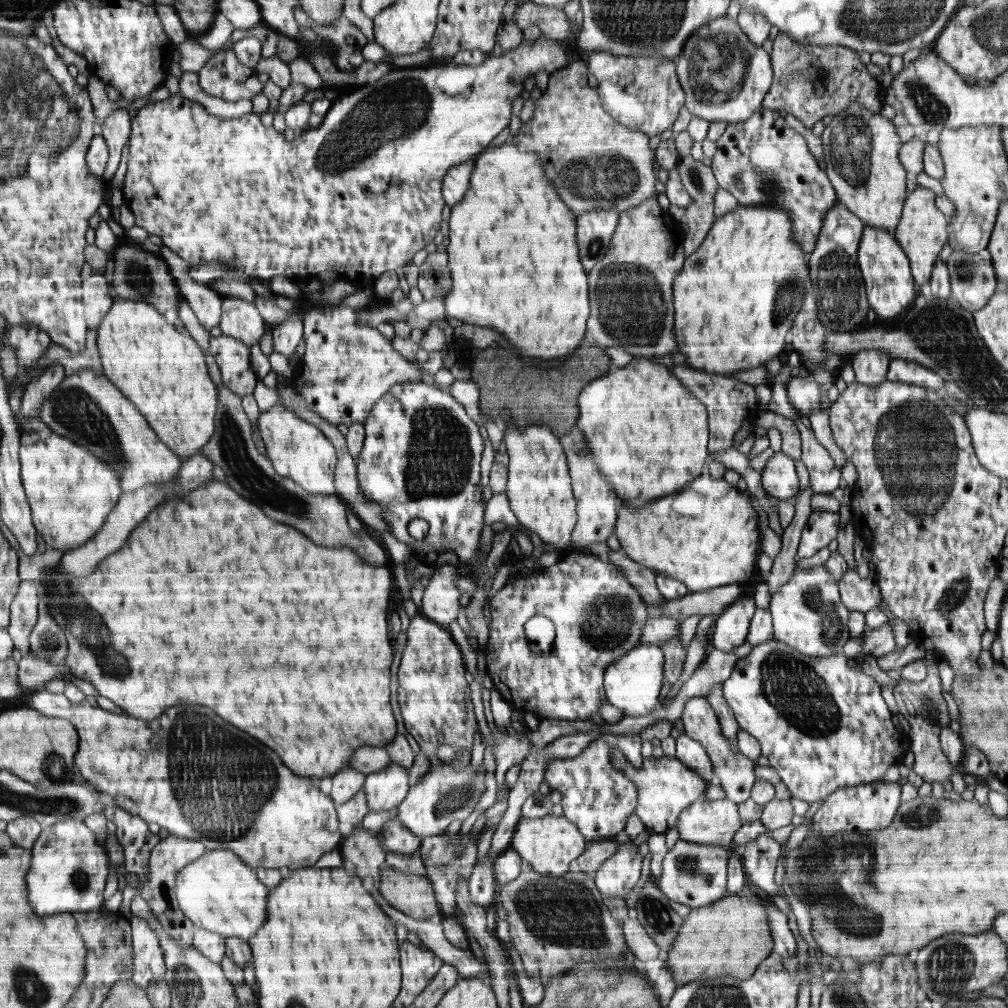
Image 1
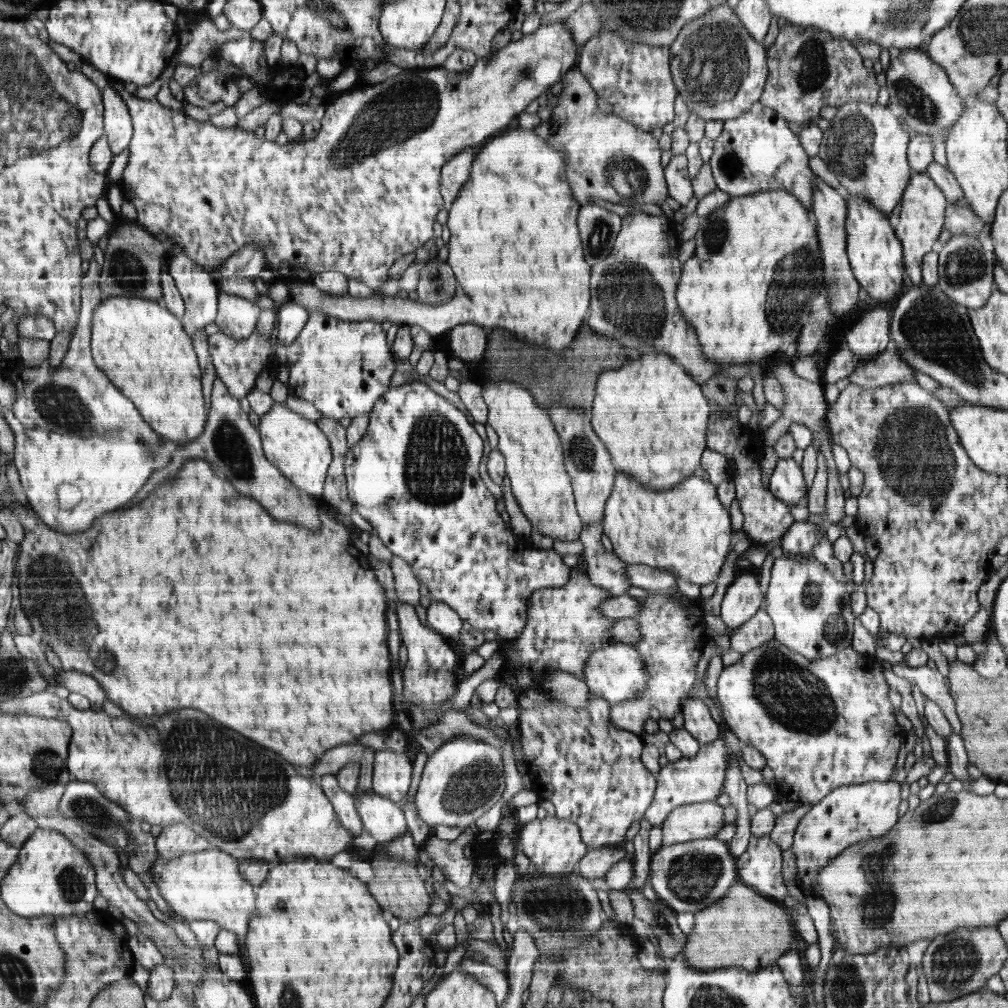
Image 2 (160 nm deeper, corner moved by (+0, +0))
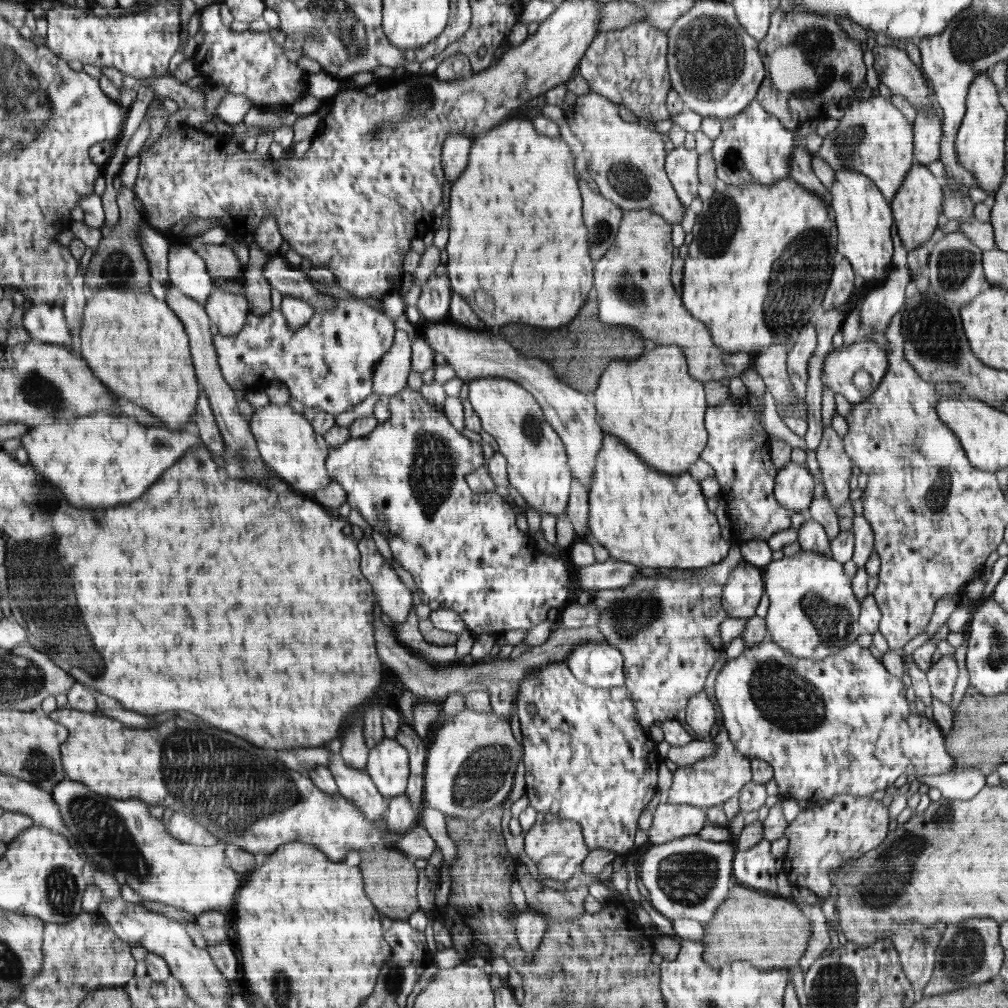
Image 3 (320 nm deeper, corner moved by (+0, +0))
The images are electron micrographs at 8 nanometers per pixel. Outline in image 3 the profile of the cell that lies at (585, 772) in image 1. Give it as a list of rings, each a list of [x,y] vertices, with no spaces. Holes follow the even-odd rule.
[[[565,661],[562,662],[554,662],[546,665],[542,669],[540,669],[539,674],[536,674],[535,676],[531,676],[522,679],[519,682],[519,693],[517,694],[517,699],[515,701],[516,710],[518,713],[518,718],[521,726],[521,734],[522,734],[522,742],[524,743],[524,766],[525,766],[525,794],[528,797],[529,805],[532,806],[532,808],[535,808],[537,812],[543,812],[547,813],[550,812],[550,814],[553,814],[556,819],[568,819],[572,821],[576,821],[578,824],[582,825],[583,829],[583,837],[586,841],[587,845],[590,845],[592,849],[606,849],[611,850],[614,853],[618,854],[621,858],[625,857],[626,855],[630,855],[631,852],[633,852],[634,847],[634,835],[635,832],[639,829],[638,828],[638,818],[640,818],[640,814],[642,814],[642,810],[647,808],[648,803],[656,793],[657,786],[658,786],[658,766],[660,766],[660,763],[664,760],[658,755],[658,749],[657,749],[657,743],[653,741],[653,739],[650,737],[649,731],[646,730],[644,727],[641,727],[641,724],[638,722],[637,714],[635,713],[636,707],[634,706],[632,697],[629,694],[629,690],[626,688],[626,686],[622,687],[612,687],[609,689],[604,688],[592,688],[591,685],[586,685],[583,683],[583,681],[580,681],[572,672],[571,669],[567,667],[567,663]],[[526,704],[534,704],[536,706],[536,713],[534,715],[530,714],[530,712],[526,712],[525,705]]]

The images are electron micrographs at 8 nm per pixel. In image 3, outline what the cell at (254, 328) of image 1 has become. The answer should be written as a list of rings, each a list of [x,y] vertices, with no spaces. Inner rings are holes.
[[[214,288],[205,302],[207,316],[216,323],[220,335],[235,335],[243,329],[250,312],[247,298]]]

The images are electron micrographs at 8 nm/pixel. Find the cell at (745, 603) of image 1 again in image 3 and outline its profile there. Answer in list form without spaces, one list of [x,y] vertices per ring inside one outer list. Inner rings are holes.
[[[741,562],[728,575],[722,587],[721,606],[730,618],[750,618],[764,594],[763,570]]]

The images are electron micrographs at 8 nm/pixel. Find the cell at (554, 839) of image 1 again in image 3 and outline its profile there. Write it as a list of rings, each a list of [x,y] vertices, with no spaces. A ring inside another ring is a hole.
[[[555,819],[551,822],[534,823],[524,838],[526,855],[536,864],[538,874],[544,880],[548,878],[566,883],[580,870],[582,860],[589,856],[582,825],[576,821]]]

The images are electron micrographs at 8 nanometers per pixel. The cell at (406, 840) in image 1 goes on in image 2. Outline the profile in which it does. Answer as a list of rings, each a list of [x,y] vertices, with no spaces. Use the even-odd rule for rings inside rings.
[[[368,789],[354,791],[355,807],[366,837],[372,843],[385,844],[398,839],[407,828],[407,819],[401,805]]]

